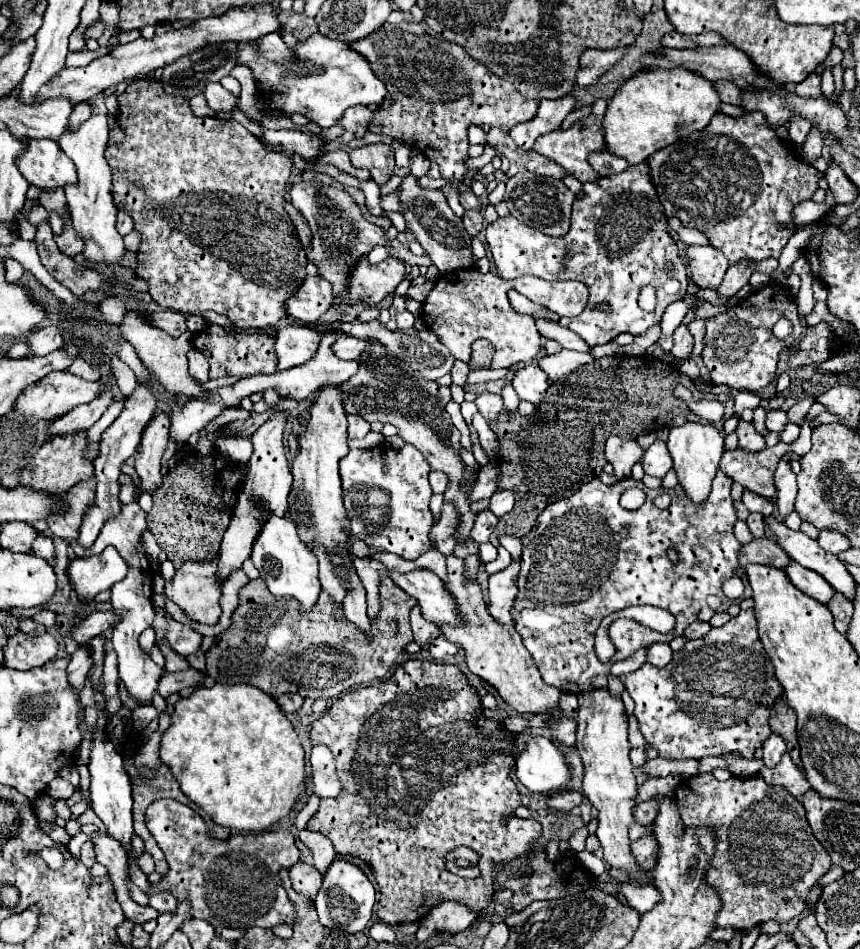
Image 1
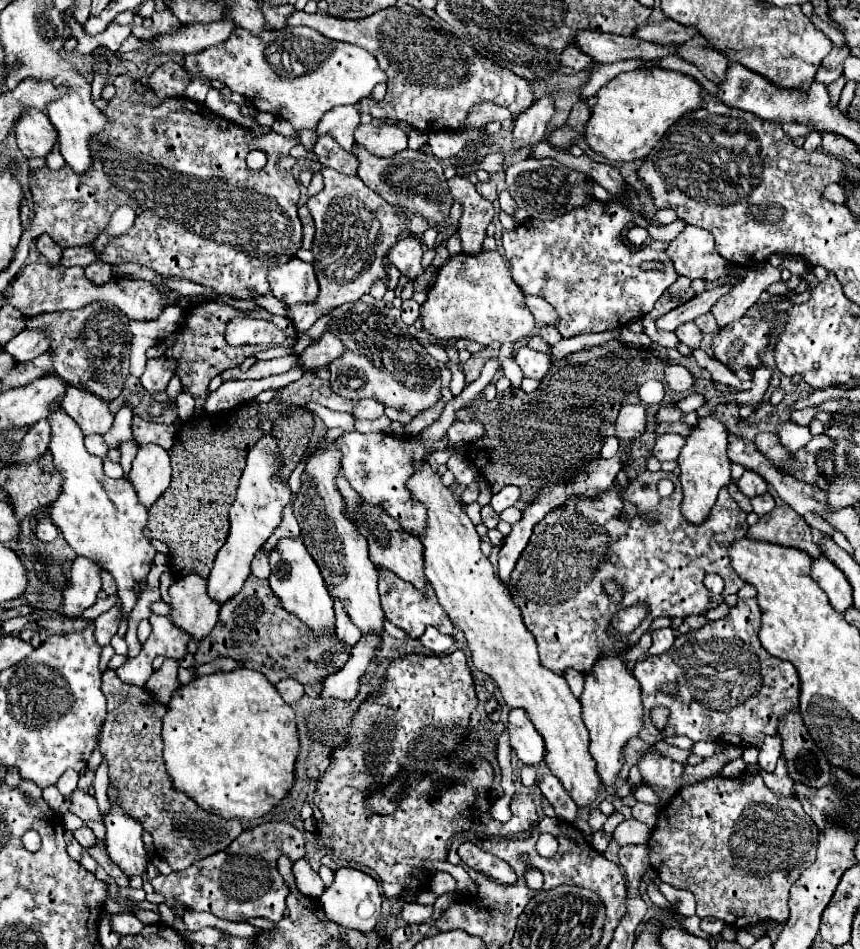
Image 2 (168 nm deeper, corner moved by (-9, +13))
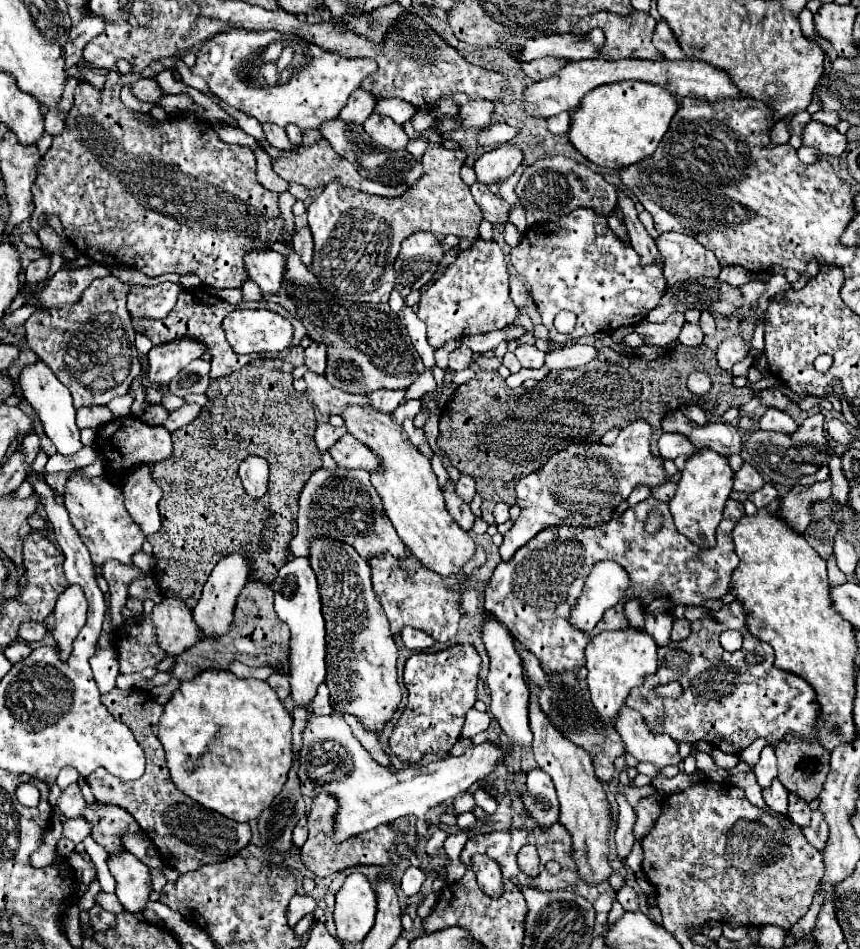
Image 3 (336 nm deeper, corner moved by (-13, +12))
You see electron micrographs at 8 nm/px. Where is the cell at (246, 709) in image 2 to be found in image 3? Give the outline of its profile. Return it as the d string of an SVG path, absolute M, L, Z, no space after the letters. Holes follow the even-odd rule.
M209 669L209 671L203 671L199 673L195 679L187 681L187 683L181 683L179 689L171 695L169 703L165 705L163 709L163 715L159 719L159 741L165 749L165 759L167 759L167 767L169 767L169 773L171 773L171 781L175 783L175 787L179 787L185 795L189 795L191 799L195 799L199 805L207 807L207 809L213 809L233 821L239 821L239 823L247 823L251 819L257 819L259 813L263 813L263 809L267 809L271 805L271 801L279 795L279 791L283 789L285 781L287 781L287 773L291 769L291 725L293 725L293 719L291 719L291 713L283 707L283 703L275 697L275 691L265 683L265 681L259 681L259 679L239 679L235 677L231 671L215 671L215 669Z

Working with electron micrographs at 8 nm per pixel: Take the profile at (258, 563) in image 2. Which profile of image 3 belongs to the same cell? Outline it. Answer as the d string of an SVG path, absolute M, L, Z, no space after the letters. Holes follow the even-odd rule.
M317 469L305 483L299 495L299 515L297 515L297 535L291 541L291 553L295 557L309 557L311 539L327 537L341 543L353 545L353 549L363 557L373 557L381 551L389 551L395 557L405 555L405 545L395 533L391 521L383 513L383 505L375 489L371 489L369 473L361 469Z

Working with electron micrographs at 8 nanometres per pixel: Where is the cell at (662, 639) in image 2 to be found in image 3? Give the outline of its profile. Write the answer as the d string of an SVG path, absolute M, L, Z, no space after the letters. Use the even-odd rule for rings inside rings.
M647 613L645 615L645 631L657 641L657 645L667 645L671 639L671 625L673 615L671 613Z

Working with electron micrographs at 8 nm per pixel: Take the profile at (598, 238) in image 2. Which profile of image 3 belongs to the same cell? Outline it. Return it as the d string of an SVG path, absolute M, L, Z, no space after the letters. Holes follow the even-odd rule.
M575 209L557 223L531 225L521 245L511 249L511 265L529 285L529 295L537 305L541 323L549 329L549 339L555 343L627 325L635 327L667 289L663 269L641 265L635 249L611 233L607 217L595 215L591 209ZM563 309L577 315L577 327L571 333L557 333L553 325L555 315Z

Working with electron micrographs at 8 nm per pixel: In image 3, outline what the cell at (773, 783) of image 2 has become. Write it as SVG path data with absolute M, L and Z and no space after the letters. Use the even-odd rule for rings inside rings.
M775 779L771 787L763 789L763 799L765 799L767 807L771 807L775 813L781 813L781 815L787 813L787 791L779 783L779 779Z

